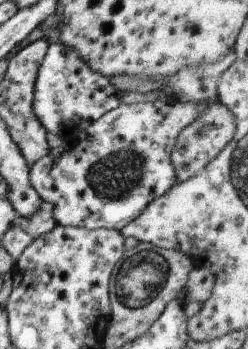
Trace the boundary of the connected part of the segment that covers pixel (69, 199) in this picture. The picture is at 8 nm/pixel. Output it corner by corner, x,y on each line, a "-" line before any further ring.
142,99
136,103
120,104
94,121
85,132
69,137
64,147
51,149
48,155
36,161
29,168
30,185
43,201
53,205
57,224
89,230
121,230
127,223
134,221
154,198
164,195
177,182
171,151
175,148
180,131
196,121
204,109
204,103
194,101
166,103

